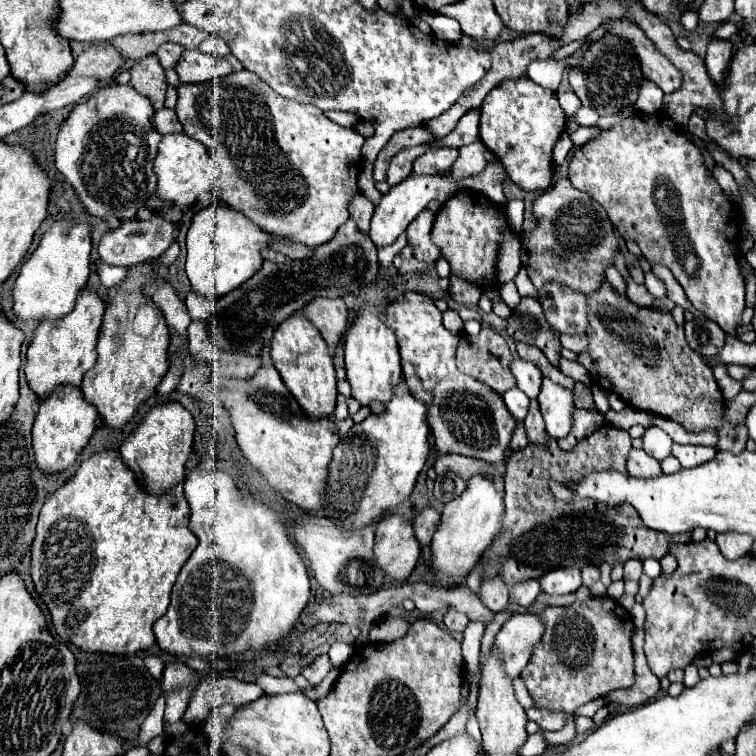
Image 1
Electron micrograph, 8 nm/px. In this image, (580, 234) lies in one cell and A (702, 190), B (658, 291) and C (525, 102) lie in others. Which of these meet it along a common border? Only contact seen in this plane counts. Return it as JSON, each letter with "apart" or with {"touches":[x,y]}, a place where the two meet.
{"A":{"touches":[596,201]},"B":"apart","C":{"touches":[552,183]}}

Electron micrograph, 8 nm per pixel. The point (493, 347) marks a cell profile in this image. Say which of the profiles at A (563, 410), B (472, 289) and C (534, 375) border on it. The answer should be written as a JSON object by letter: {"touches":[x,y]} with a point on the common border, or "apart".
{"A":"apart","B":"apart","C":{"touches":[512,372]}}

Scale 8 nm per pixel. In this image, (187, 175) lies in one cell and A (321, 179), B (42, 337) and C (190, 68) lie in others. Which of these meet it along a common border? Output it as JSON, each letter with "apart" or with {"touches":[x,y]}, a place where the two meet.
{"A":{"touches":[198,140]},"B":"apart","C":"apart"}

